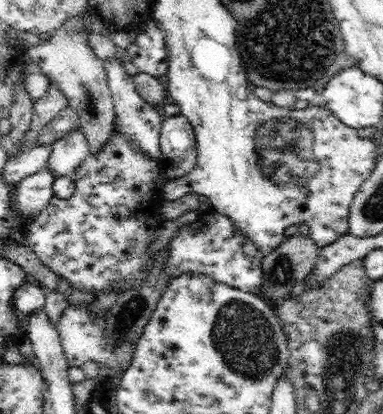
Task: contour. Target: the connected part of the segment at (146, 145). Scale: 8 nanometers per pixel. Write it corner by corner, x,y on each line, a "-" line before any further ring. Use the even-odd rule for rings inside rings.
119,59
104,60
104,69
107,77
107,84
112,97
114,98
115,123
119,125
119,133
131,141
136,149
147,153
152,161
160,162
160,131
164,116
160,115
153,105
150,105
137,92
133,82
133,76
126,72
123,61

